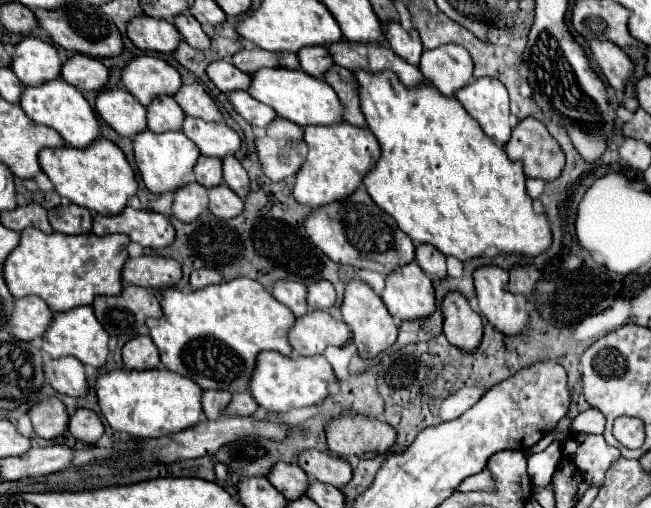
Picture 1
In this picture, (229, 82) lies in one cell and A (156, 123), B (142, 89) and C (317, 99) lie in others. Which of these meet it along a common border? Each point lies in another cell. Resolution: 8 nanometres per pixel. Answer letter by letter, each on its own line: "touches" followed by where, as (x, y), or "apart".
A: apart
B: apart
C: touches (250, 82)

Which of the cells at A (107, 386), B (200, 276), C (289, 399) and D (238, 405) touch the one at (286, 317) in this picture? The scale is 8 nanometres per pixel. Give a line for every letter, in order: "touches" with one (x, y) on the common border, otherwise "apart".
A: touches (185, 376)
B: touches (204, 287)
C: touches (257, 359)
D: touches (239, 392)

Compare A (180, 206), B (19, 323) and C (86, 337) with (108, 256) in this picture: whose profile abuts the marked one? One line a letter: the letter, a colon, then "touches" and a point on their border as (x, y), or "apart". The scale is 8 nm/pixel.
A: apart
B: touches (38, 297)
C: touches (72, 308)

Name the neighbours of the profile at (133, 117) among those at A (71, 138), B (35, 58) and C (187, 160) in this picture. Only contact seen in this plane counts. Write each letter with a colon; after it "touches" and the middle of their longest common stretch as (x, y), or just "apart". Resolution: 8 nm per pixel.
A: touches (97, 113)
B: apart
C: touches (139, 133)

